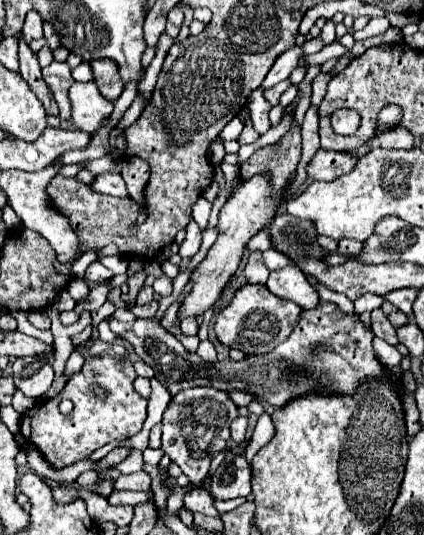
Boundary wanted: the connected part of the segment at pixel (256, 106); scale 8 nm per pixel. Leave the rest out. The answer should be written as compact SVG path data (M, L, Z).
M258 88L258 90L254 90L254 92L250 94L246 106L248 106L248 112L250 112L250 116L252 116L252 126L254 126L254 130L256 130L258 134L264 134L272 124L270 124L270 120L268 120L270 104L264 100L262 88Z

